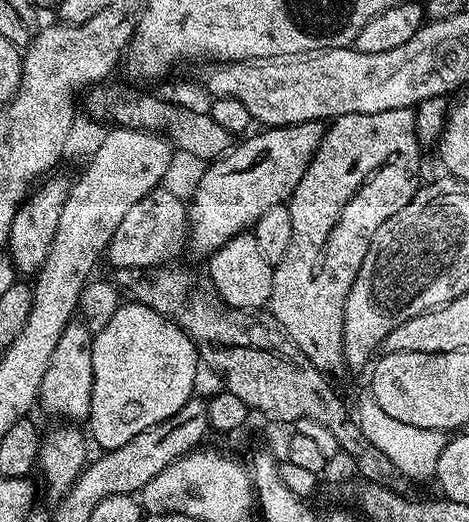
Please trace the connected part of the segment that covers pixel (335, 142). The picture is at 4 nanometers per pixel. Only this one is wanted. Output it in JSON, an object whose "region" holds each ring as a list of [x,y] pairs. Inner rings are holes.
{"region":[[[411,108],[382,110],[378,114],[346,114],[327,125],[310,166],[306,166],[306,174],[302,174],[302,182],[298,182],[286,202],[290,210],[290,246],[284,261],[272,270],[276,292],[280,292],[280,296],[288,296],[288,284],[296,288],[296,296],[308,288],[308,278],[316,275],[326,240],[343,207],[368,176],[382,167],[389,153],[411,150],[415,133],[416,114]]]}

